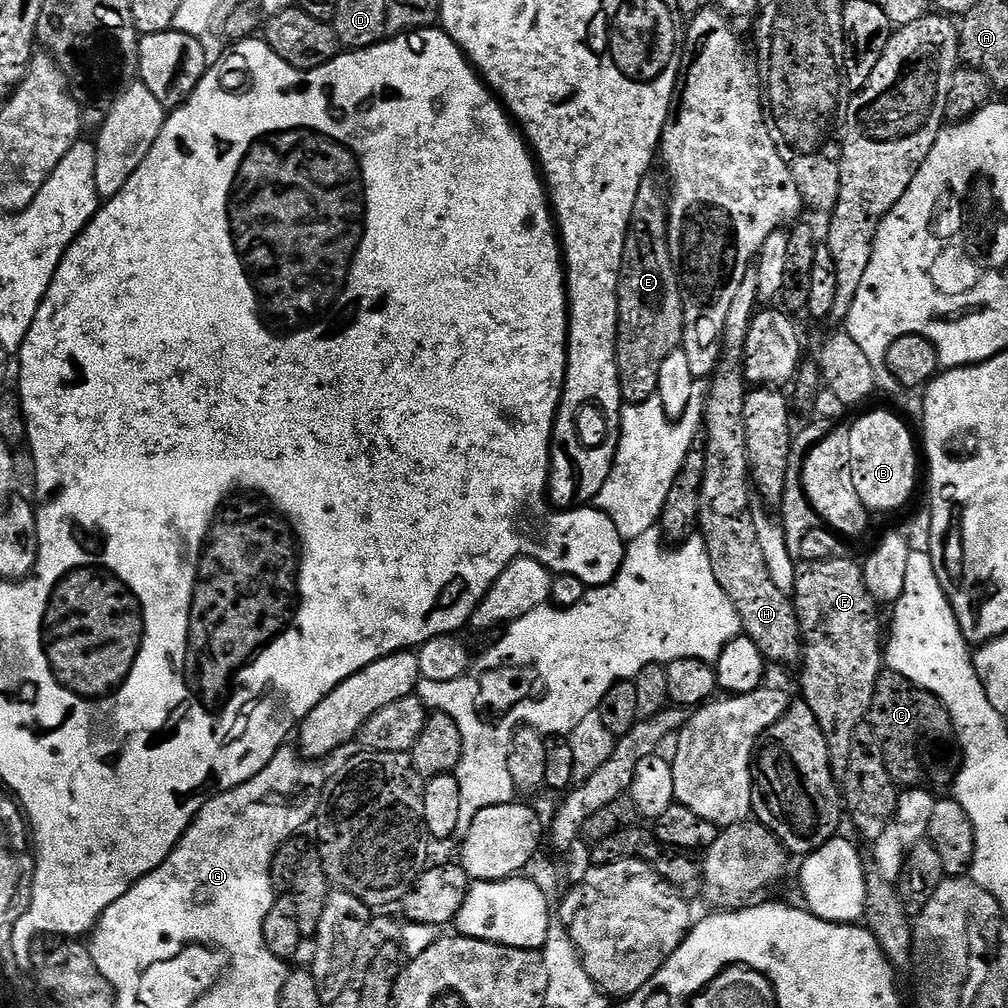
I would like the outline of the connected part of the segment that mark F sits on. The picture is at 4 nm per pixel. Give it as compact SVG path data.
M827 558L821 560L813 560L807 566L801 567L799 569L798 575L796 577L796 586L794 589L794 603L795 603L795 610L797 614L797 620L800 623L800 638L803 641L803 657L802 657L802 667L804 666L804 673L800 676L800 688L804 691L804 696L802 696L803 703L808 704L810 706L810 710L814 710L814 718L818 718L818 726L822 730L822 734L826 738L826 744L829 746L829 754L830 754L830 762L832 765L837 765L840 760L839 752L841 750L842 756L844 759L848 760L852 756L852 739L856 736L856 727L859 724L863 725L865 723L866 717L868 715L868 711L870 710L870 706L872 705L872 699L874 698L874 686L878 682L878 678L880 677L882 669L885 667L886 664L886 648L885 645L882 643L882 636L880 640L880 612L881 609L878 607L876 599L870 594L870 590L866 588L866 582L864 581L864 569L861 567L859 563L856 564L852 560L836 560L837 558Z

